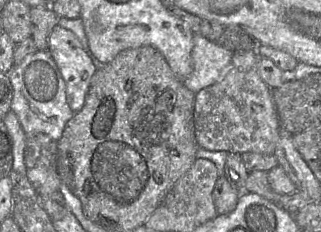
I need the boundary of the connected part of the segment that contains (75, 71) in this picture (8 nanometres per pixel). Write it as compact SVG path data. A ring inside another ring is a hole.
M56 25L47 52L56 63L66 86L67 103L75 113L82 109L90 81L98 68L95 59L68 29Z

